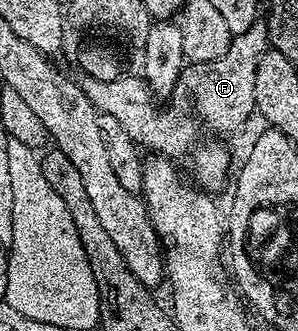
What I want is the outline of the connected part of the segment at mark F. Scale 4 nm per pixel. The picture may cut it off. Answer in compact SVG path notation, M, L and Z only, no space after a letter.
M259 21L247 29L247 33L233 36L229 52L210 63L202 63L196 68L193 83L179 82L173 86L173 94L168 100L169 107L156 107L155 96L149 90L140 74L122 73L117 80L97 81L88 77L80 80L81 89L100 114L115 117L123 125L123 133L131 137L138 148L149 150L174 161L180 155L188 156L194 150L193 126L197 119L193 116L193 98L201 106L201 111L222 131L229 135L237 131L255 111L255 69L259 69L259 57L270 50L269 28Z

